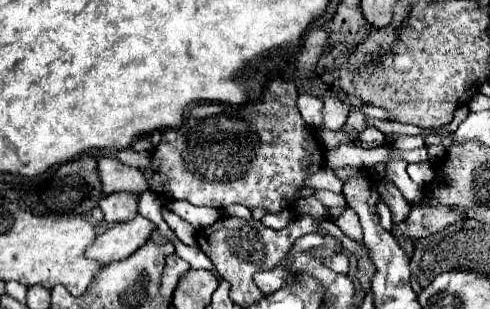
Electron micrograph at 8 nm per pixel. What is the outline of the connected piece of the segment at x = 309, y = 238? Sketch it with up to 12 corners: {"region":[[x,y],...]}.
{"region":[[306,234],[296,241],[296,250],[318,248],[324,240],[318,234]]}

